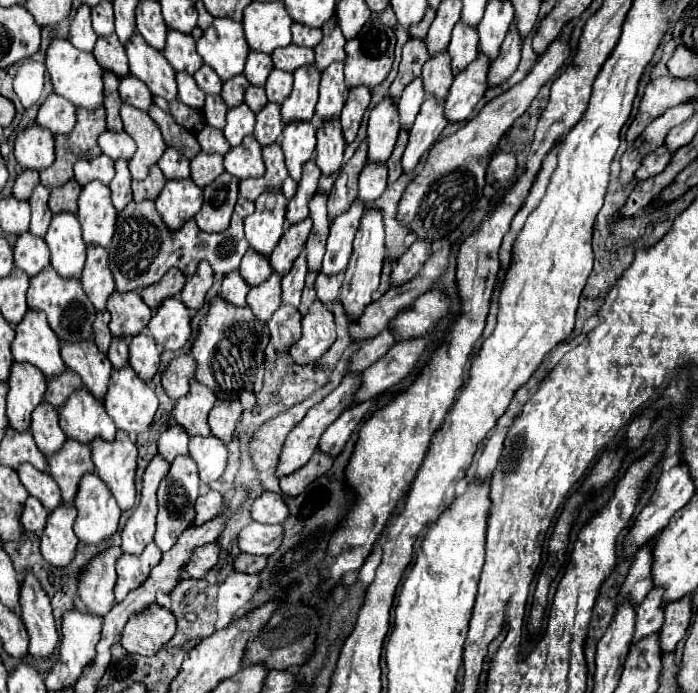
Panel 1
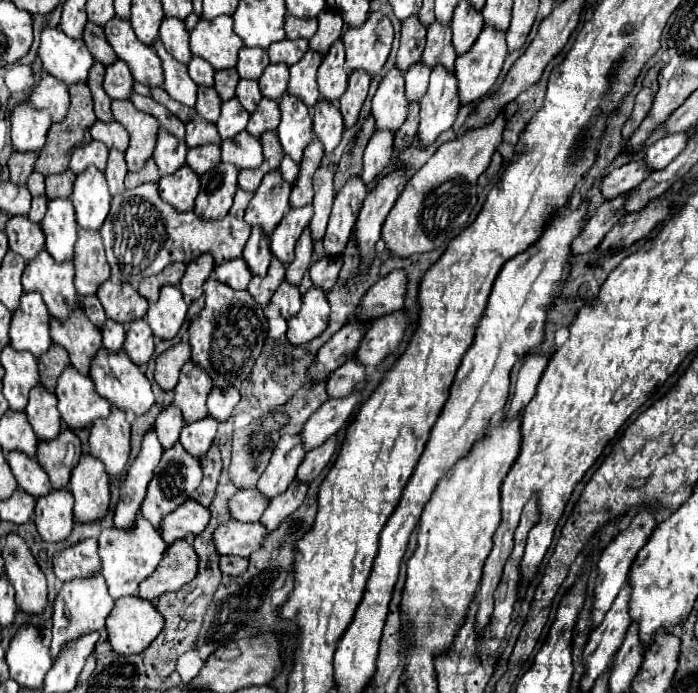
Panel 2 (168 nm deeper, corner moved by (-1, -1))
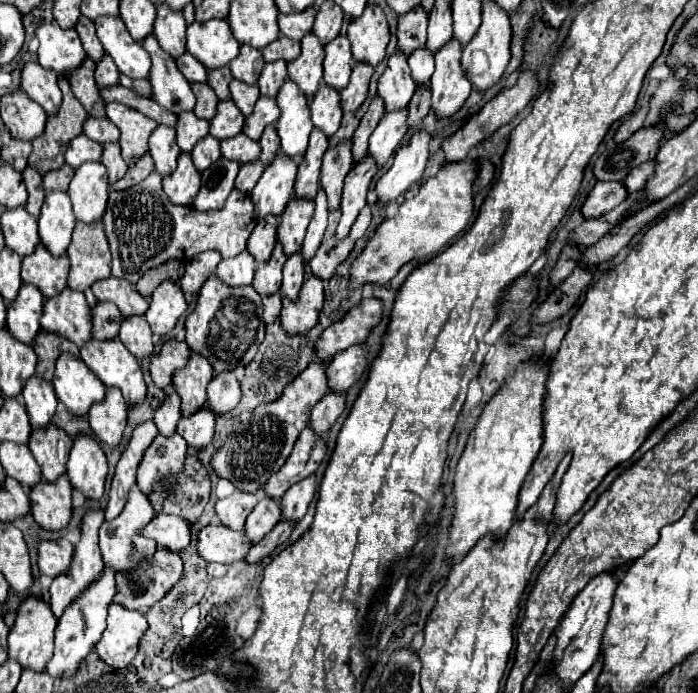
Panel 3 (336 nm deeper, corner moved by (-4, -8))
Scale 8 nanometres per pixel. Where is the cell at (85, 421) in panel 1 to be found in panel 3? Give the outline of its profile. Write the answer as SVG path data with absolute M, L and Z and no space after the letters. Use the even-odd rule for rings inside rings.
M62 354L56 362L54 390L58 400L78 418L86 416L106 396L106 386L94 378L92 370L80 358L70 354Z

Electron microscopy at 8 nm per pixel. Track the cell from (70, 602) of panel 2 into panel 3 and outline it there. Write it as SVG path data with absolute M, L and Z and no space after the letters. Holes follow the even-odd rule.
M88 512L82 520L82 540L74 550L74 562L70 574L62 574L52 580L50 608L56 618L90 586L104 570L104 562L98 548L98 528L104 522L104 512Z

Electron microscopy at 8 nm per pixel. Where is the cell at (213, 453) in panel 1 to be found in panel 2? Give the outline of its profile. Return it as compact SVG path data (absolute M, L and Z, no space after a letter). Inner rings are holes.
M207 415L207 419L199 419L195 423L185 423L183 431L179 435L179 441L187 451L191 451L191 455L201 457L211 447L213 437L217 433L217 425L219 423L215 423L215 419L211 419L211 415Z

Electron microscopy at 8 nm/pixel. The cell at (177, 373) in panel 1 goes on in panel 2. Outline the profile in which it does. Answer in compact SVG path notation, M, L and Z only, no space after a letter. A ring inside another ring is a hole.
M177 343L155 359L155 381L163 391L173 391L181 367L191 359L189 343Z

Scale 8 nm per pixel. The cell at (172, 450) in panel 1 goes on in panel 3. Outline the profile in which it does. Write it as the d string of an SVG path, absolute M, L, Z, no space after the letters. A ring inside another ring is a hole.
M172 392L172 394L166 396L164 404L154 414L154 424L158 426L158 434L162 434L164 438L168 438L170 434L174 434L180 418L182 418L180 398L178 398L176 392Z

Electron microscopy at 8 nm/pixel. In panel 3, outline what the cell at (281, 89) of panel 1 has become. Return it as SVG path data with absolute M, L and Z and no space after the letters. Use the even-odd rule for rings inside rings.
M272 62L266 64L260 78L258 78L258 88L262 92L262 96L268 98L276 98L278 90L282 88L282 84L288 80L288 72L286 72L286 62Z

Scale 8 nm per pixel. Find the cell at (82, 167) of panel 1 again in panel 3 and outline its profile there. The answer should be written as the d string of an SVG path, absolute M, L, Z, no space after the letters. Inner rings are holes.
M80 134L78 138L74 138L74 142L70 142L64 158L66 158L66 164L72 166L74 170L78 166L82 166L84 162L100 162L102 160L102 144Z

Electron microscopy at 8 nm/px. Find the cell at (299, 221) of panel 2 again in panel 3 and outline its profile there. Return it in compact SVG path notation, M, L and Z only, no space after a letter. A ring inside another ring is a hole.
M292 198L290 206L286 206L286 214L282 214L278 226L278 242L284 246L286 256L292 256L302 248L312 214L314 202L298 202L298 198Z

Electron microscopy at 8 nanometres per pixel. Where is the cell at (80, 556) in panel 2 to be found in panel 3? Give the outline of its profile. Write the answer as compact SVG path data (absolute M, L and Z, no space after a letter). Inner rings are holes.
M60 538L56 542L40 542L38 546L38 566L50 578L68 574L72 556L74 546L66 538Z

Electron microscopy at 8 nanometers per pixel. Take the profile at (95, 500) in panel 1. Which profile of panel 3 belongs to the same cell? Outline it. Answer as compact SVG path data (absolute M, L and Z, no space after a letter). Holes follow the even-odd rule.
M78 436L70 450L68 472L72 486L90 500L102 500L108 474L108 460L102 446L90 436Z

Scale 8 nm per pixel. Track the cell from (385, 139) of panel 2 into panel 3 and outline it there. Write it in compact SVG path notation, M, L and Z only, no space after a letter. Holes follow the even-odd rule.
M406 110L402 114L384 114L380 124L372 132L368 154L374 158L378 166L384 166L398 150L404 134L408 132L406 116L408 116Z

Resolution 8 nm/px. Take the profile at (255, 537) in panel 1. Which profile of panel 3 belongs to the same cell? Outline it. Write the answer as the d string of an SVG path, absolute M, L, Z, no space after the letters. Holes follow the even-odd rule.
M210 524L200 530L198 534L198 554L206 562L220 562L232 564L244 560L250 552L252 542L246 532L230 530L224 524Z

